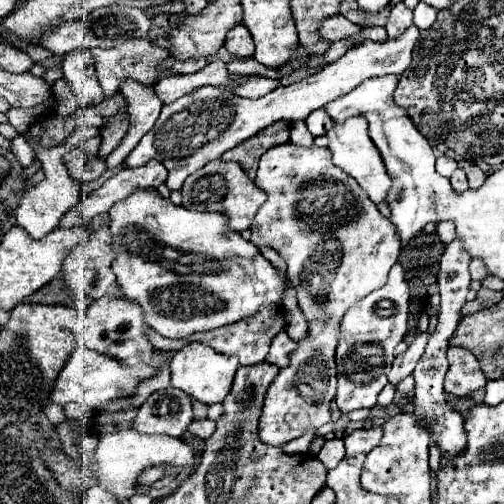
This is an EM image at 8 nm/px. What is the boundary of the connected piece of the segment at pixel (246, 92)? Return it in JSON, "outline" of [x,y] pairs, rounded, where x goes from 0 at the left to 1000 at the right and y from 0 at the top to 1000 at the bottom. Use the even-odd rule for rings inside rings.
{"outline":[[[496,153],[496,161],[488,161],[488,169],[476,169],[472,177],[464,177],[464,185],[476,192],[488,192],[488,196],[516,196],[516,192],[532,188],[536,181],[544,181],[548,173],[556,173],[552,157]]]}

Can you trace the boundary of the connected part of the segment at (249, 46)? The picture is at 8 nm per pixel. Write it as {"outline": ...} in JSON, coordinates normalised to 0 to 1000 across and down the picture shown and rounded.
{"outline":[[[468,50],[452,73],[444,93],[456,101],[460,113],[484,117],[484,113],[500,113],[504,109],[504,81],[496,73],[496,62],[484,50]]]}

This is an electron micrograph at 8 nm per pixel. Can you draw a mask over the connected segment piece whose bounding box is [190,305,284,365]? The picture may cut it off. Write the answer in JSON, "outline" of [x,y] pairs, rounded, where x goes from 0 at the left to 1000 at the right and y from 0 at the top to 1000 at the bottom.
{"outline":[[[540,605],[520,609],[504,629],[488,629],[480,637],[468,637],[464,645],[448,645],[440,653],[425,653],[425,657],[413,657],[413,661],[385,661],[377,673],[405,681],[405,685],[429,692],[433,700],[468,704],[476,712],[476,724],[520,720],[528,700],[532,700],[540,669],[548,669],[548,661],[563,653],[563,649],[552,649],[552,621],[544,613],[552,613],[552,609],[540,609]]]}

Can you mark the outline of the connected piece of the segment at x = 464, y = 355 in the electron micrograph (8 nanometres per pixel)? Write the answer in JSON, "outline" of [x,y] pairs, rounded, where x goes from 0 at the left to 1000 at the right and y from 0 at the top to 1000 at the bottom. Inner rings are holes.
{"outline":[[[889,688],[889,740],[881,752],[881,776],[905,788],[921,788],[964,764],[964,748],[952,732],[948,712],[917,688]]]}

